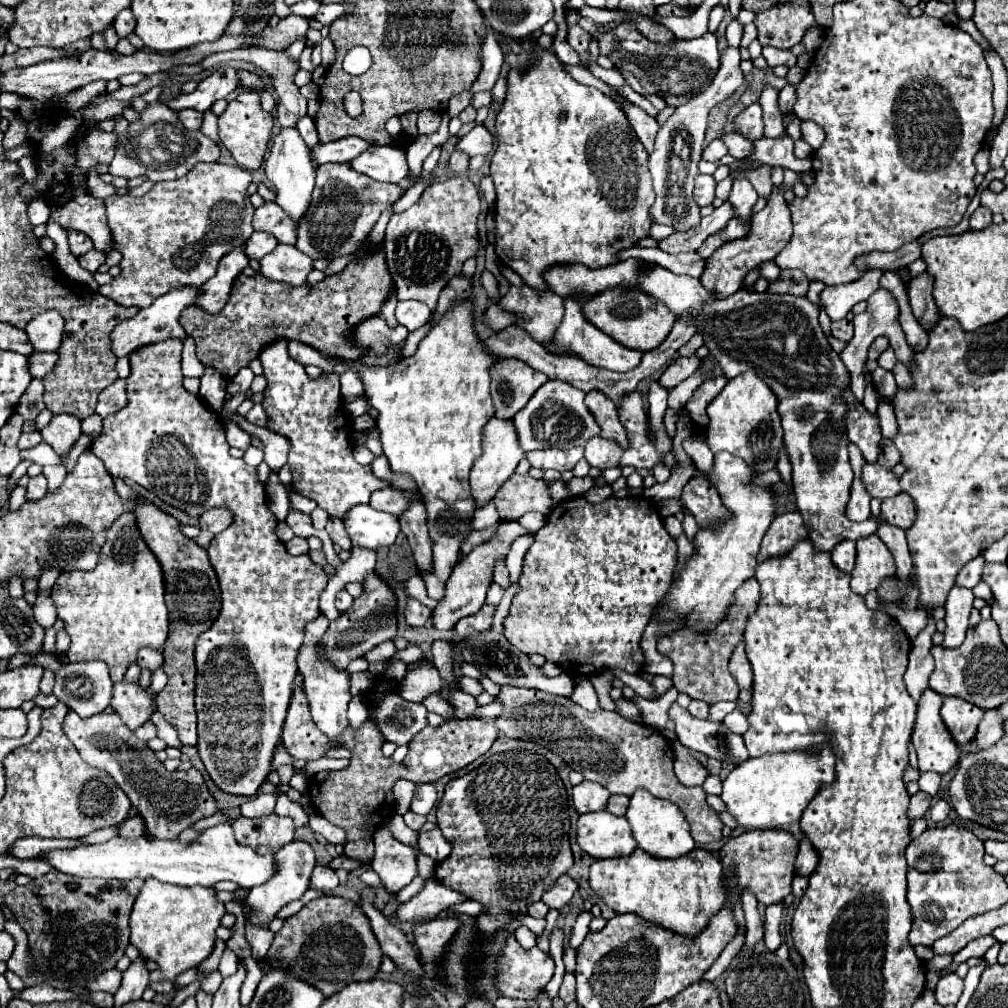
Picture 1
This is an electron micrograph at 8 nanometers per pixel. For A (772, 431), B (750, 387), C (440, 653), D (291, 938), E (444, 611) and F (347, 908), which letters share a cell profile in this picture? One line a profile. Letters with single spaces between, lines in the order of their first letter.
A B
C
D F
E

